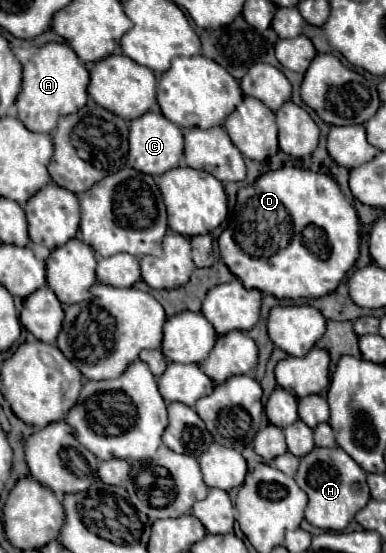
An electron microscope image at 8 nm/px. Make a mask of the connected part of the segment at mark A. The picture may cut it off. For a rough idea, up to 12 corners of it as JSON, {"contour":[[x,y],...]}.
{"contour":[[68,44],[24,64],[18,118],[48,134],[86,104],[90,74]]}

